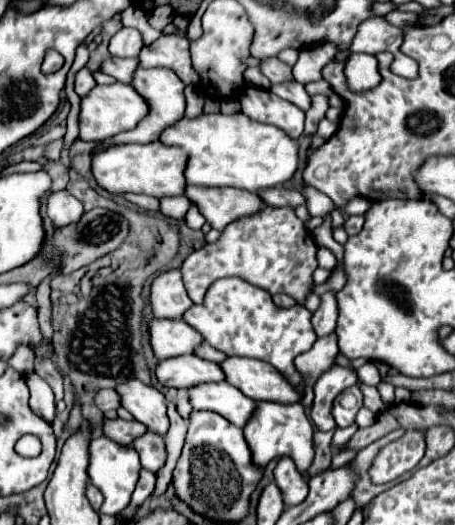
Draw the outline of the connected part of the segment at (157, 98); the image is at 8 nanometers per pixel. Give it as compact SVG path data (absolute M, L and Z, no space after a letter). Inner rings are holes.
M138 69L132 81L132 87L144 95L144 99L148 99L148 105L152 107L152 113L148 113L148 119L142 119L138 123L136 129L132 131L124 131L122 135L116 135L112 139L106 141L104 147L108 145L120 145L120 143L154 143L160 139L160 133L166 127L172 127L174 123L178 123L184 117L184 83L168 69Z

